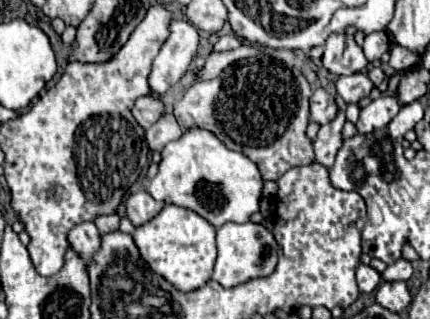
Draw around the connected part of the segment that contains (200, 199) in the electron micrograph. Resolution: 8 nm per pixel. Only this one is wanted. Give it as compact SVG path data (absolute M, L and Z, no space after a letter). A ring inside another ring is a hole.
M192 128L184 132L184 138L170 142L162 150L158 174L148 182L146 190L154 200L188 208L206 218L214 228L220 228L226 222L248 222L258 212L262 176L250 158L228 150L212 132Z

